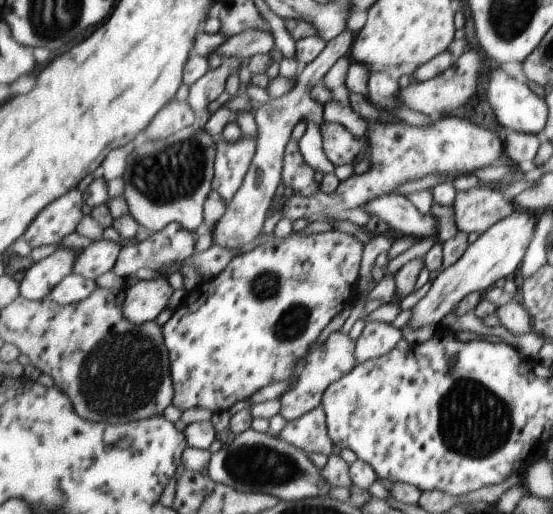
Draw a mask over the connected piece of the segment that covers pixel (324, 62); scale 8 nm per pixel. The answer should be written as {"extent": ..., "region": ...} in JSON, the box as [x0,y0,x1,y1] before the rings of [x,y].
{"extent":[214,27,354,249],"region":[[[345,27],[336,37],[327,40],[324,49],[310,63],[299,69],[297,81],[292,90],[279,98],[269,99],[257,108],[255,118],[259,127],[259,140],[256,155],[254,155],[252,165],[242,187],[232,198],[232,201],[227,203],[226,213],[214,229],[214,240],[220,247],[242,249],[262,233],[264,221],[268,217],[268,209],[272,205],[272,199],[274,199],[278,187],[280,187],[280,181],[282,182],[285,151],[290,139],[292,139],[294,127],[300,121],[310,121],[317,126],[323,122],[323,106],[310,97],[310,89],[314,87],[316,81],[322,80],[324,73],[332,67],[336,59],[344,56],[349,51],[354,36],[354,32]]]}

